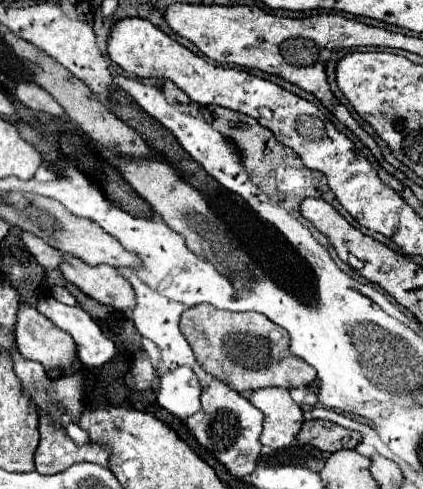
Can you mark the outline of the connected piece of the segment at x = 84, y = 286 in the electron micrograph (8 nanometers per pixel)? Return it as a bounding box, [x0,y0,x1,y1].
[59,254,135,310]

